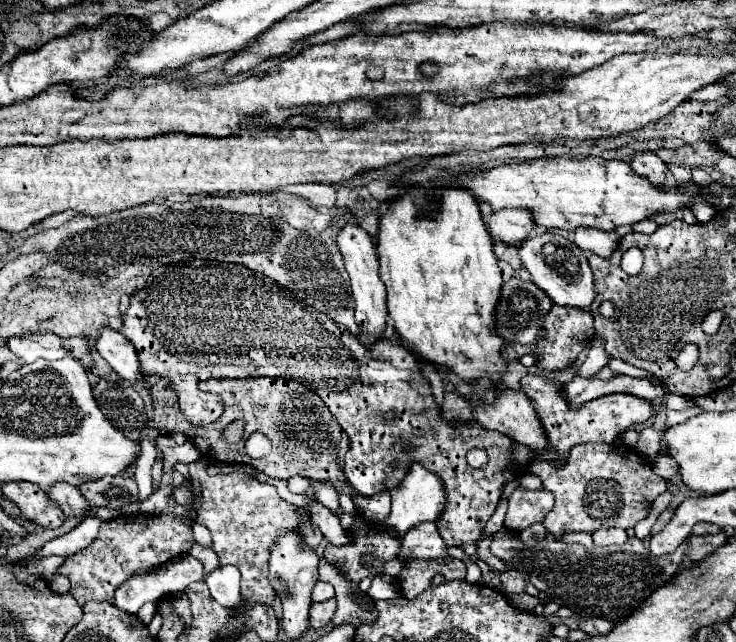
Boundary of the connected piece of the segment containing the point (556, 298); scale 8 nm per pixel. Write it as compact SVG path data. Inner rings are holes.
M541 233L521 241L519 245L515 245L515 249L523 267L531 273L533 283L541 287L551 297L553 303L589 309L591 301L595 299L593 273L587 265L585 253L575 243L567 241L557 233Z

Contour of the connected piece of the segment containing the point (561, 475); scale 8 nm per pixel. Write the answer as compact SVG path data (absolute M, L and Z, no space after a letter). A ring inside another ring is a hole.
M617 443L575 445L563 467L553 467L549 461L541 459L531 463L531 473L543 481L543 489L555 495L555 505L543 519L545 529L549 529L547 533L555 539L575 531L595 533L601 527L633 529L637 521L649 515L641 501L645 501L645 497L651 497L653 501L667 489L665 481L653 473L649 461L645 461L633 447L629 449Z

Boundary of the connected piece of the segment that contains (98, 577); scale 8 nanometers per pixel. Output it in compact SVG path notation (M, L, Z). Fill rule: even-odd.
M121 515L117 519L103 521L93 543L67 557L67 561L59 567L59 573L69 577L71 595L79 605L85 605L87 601L111 601L113 591L133 573L149 571L187 553L191 543L191 527L177 515Z

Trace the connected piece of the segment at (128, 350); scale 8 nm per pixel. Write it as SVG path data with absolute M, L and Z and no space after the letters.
M101 327L99 337L95 341L95 349L123 379L127 381L145 379L141 375L141 367L133 343L127 337L123 337L119 331L111 327Z

